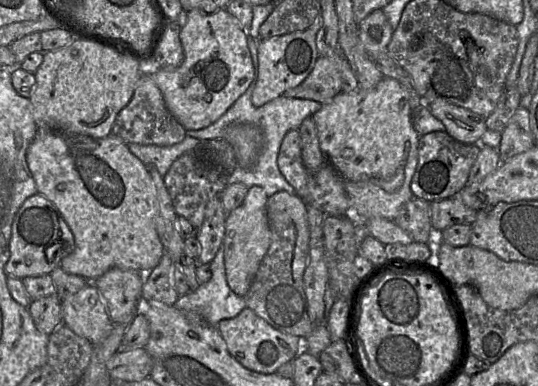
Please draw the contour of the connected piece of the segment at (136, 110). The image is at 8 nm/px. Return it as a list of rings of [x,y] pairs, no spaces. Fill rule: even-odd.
[[[151,75],[140,77],[132,99],[116,117],[112,134],[123,139],[127,144],[171,146],[180,143],[186,135],[185,128],[168,110],[163,95]]]

